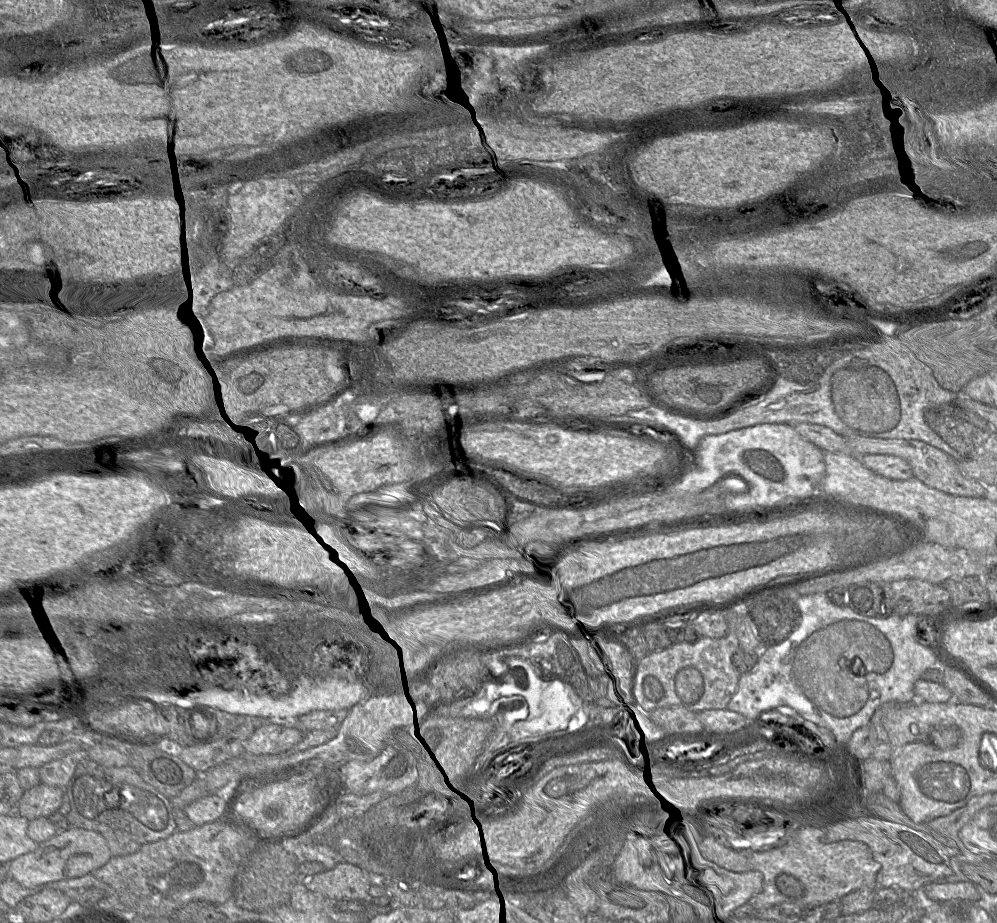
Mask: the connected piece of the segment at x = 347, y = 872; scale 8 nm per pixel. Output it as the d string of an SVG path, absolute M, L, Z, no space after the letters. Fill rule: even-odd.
M348 862L305 878L304 886L335 901L371 901L368 872Z

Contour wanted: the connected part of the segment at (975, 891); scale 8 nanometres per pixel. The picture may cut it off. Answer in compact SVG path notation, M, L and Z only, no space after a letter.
M948 878L943 881L934 881L921 888L924 894L939 902L947 900L964 900L977 902L981 889L965 879Z

